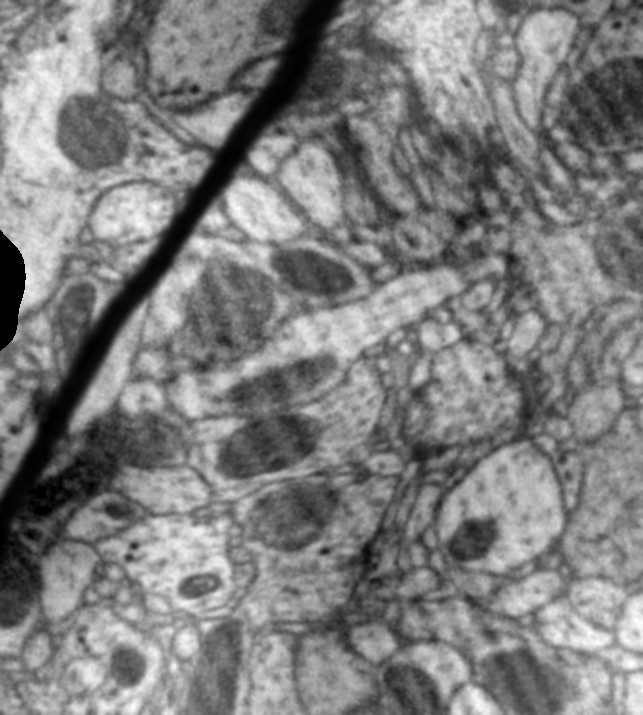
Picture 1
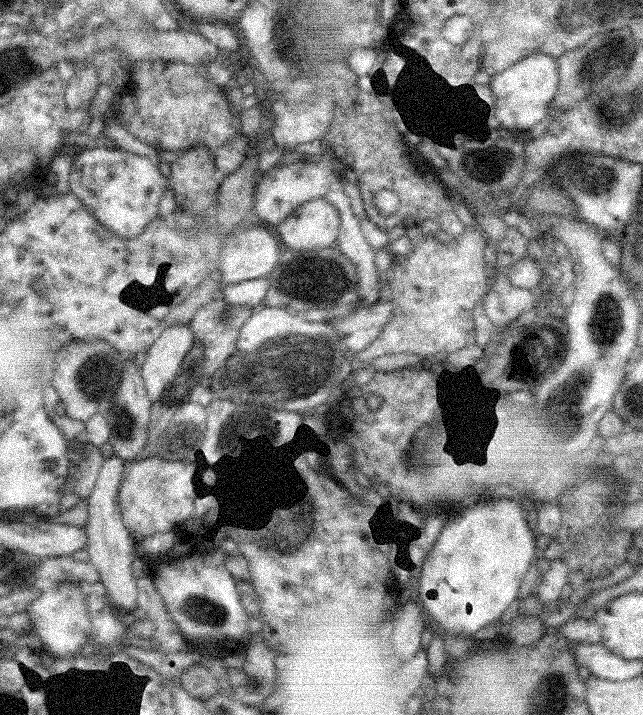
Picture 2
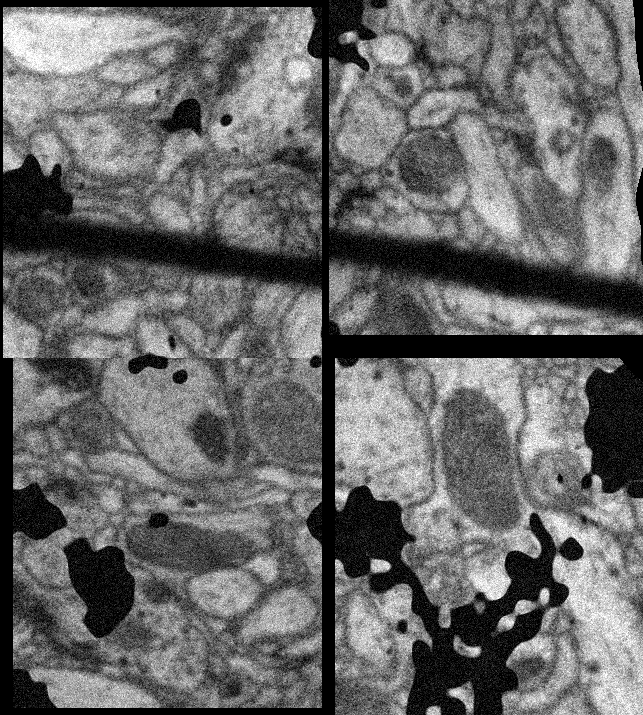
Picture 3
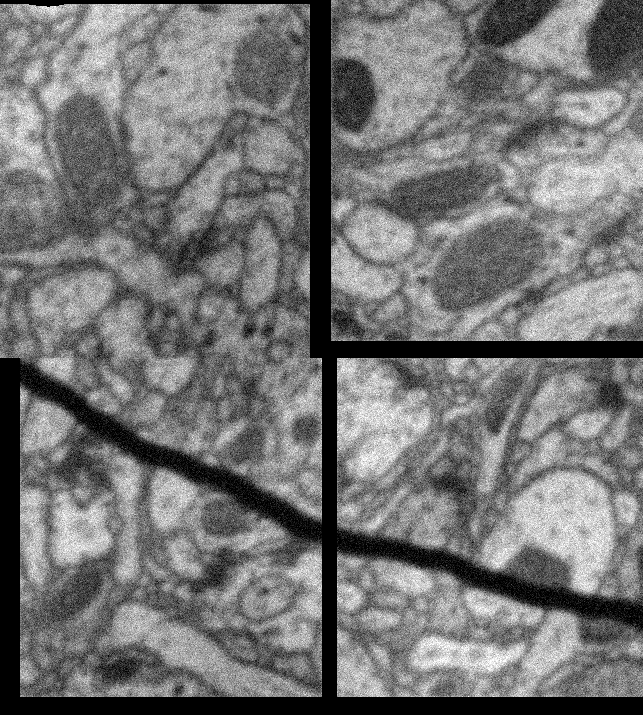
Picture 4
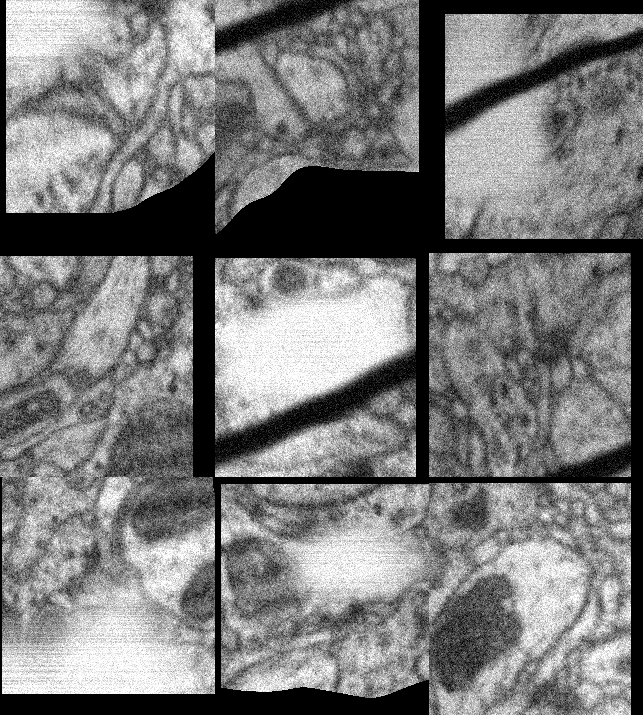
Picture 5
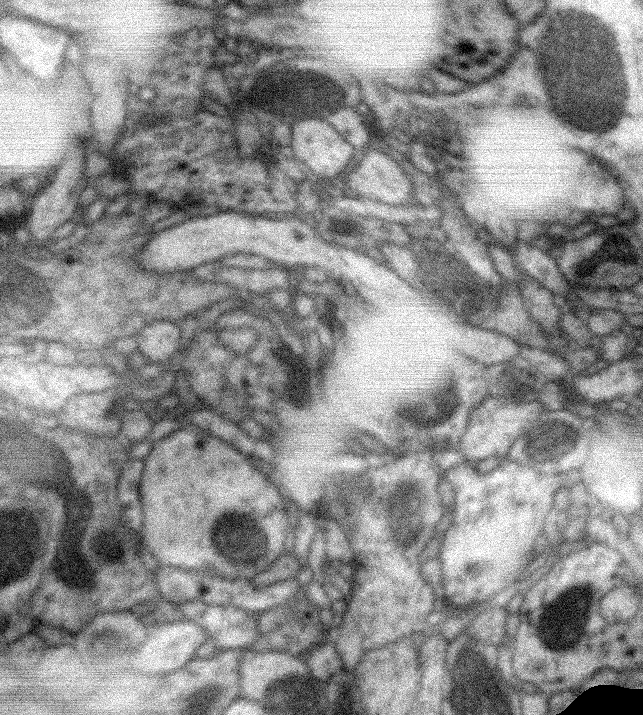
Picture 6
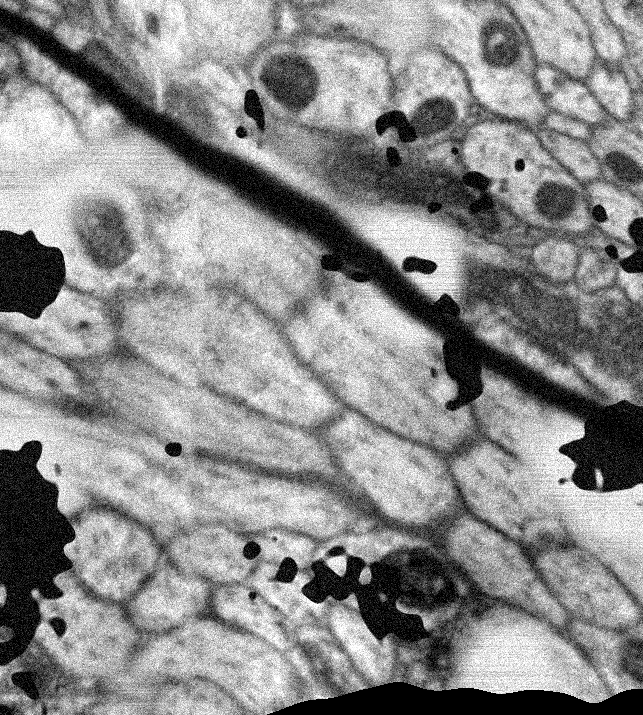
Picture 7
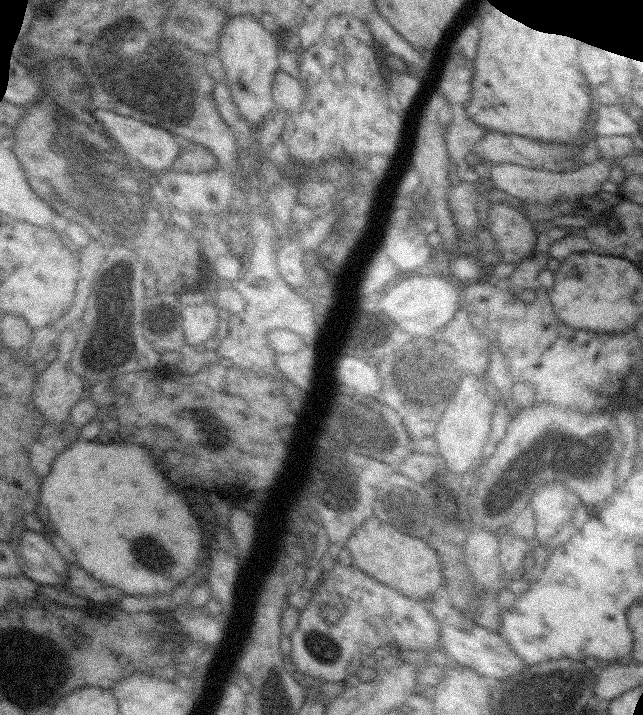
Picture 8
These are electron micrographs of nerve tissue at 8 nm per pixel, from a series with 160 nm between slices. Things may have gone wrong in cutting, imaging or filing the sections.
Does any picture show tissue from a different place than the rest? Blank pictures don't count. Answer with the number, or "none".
7

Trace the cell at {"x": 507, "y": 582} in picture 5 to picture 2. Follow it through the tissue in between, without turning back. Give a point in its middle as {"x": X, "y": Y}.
{"x": 478, "y": 570}

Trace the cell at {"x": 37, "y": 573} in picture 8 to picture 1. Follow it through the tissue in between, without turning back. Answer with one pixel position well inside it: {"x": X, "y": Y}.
{"x": 519, "y": 597}

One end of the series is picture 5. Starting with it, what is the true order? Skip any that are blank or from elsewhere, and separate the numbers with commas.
5, 4, 3, 6, 1, 8, 2

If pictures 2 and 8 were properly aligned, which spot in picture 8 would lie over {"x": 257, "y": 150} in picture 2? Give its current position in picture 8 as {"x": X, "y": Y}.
{"x": 445, "y": 219}

